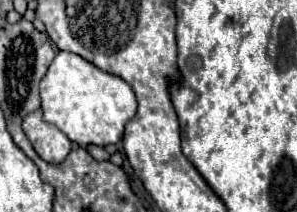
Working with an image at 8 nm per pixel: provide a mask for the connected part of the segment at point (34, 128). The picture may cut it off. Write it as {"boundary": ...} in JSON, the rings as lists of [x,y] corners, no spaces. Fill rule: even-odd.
{"boundary":[[[41,109],[29,113],[23,119],[23,131],[33,143],[39,157],[45,159],[47,163],[61,163],[71,151],[69,137],[61,133],[55,125],[43,121]]]}

